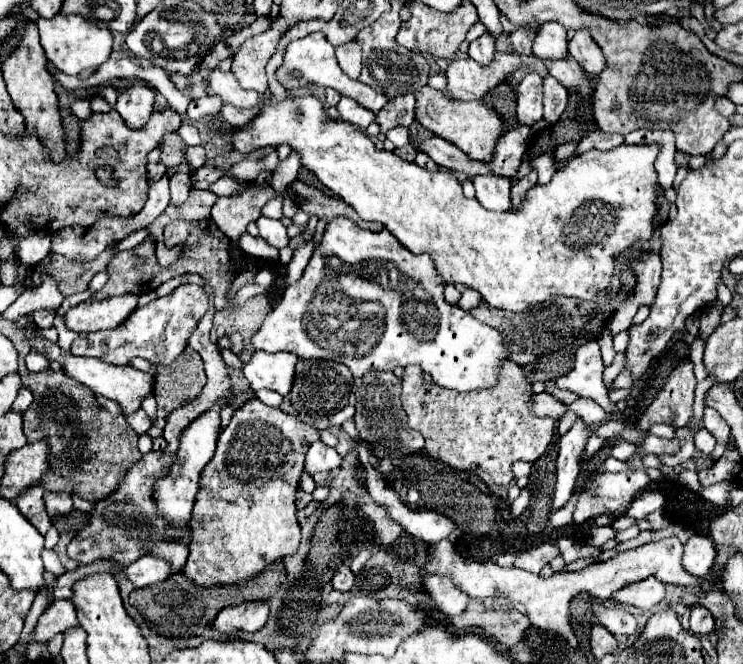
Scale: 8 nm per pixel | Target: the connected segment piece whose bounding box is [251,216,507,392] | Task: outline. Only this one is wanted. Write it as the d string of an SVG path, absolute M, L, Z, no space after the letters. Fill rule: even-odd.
M343 216L331 220L327 226L323 242L313 252L301 280L285 290L281 302L265 316L261 328L251 336L253 348L269 348L269 352L287 350L307 360L341 362L353 376L363 376L367 370L419 366L433 376L435 384L461 392L495 384L497 366L507 360L507 348L501 334L459 306L445 302L445 282L429 256L409 252L389 230L363 230ZM365 304L375 304L379 312L361 314Z

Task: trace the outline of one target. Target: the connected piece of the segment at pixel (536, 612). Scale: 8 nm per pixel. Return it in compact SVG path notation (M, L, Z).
M677 536L659 540L659 542L649 542L645 546L627 550L617 554L615 558L599 564L591 564L579 572L557 572L549 578L543 578L539 574L521 570L521 568L501 568L495 562L477 562L471 558L464 558L454 549L454 545L444 539L435 544L429 544L427 550L427 560L425 560L425 572L427 574L437 574L437 576L449 576L463 592L475 596L475 598L485 598L485 596L503 596L511 598L515 602L521 602L527 608L529 622L545 632L557 634L565 638L571 646L577 646L577 638L573 636L573 630L569 628L569 602L573 596L587 592L599 600L607 600L613 596L613 592L619 592L625 588L625 584L635 584L637 580L645 580L647 576L655 576L661 582L669 584L679 584L685 588L701 588L705 592L711 590L721 590L721 584L713 584L703 578L695 578L687 574L681 566L681 556L683 556L683 544L679 542Z

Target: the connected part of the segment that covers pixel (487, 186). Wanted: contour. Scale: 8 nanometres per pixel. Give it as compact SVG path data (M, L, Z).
M473 176L473 184L477 190L477 200L487 210L509 210L509 188L511 180L505 180L505 176Z

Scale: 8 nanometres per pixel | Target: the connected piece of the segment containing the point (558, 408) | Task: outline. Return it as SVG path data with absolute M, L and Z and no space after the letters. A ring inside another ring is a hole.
M541 392L541 394L531 396L531 400L529 400L529 410L531 410L535 416L549 416L549 418L553 418L553 420L559 420L567 408L565 408L565 404L561 404L559 400L555 400L551 394Z

